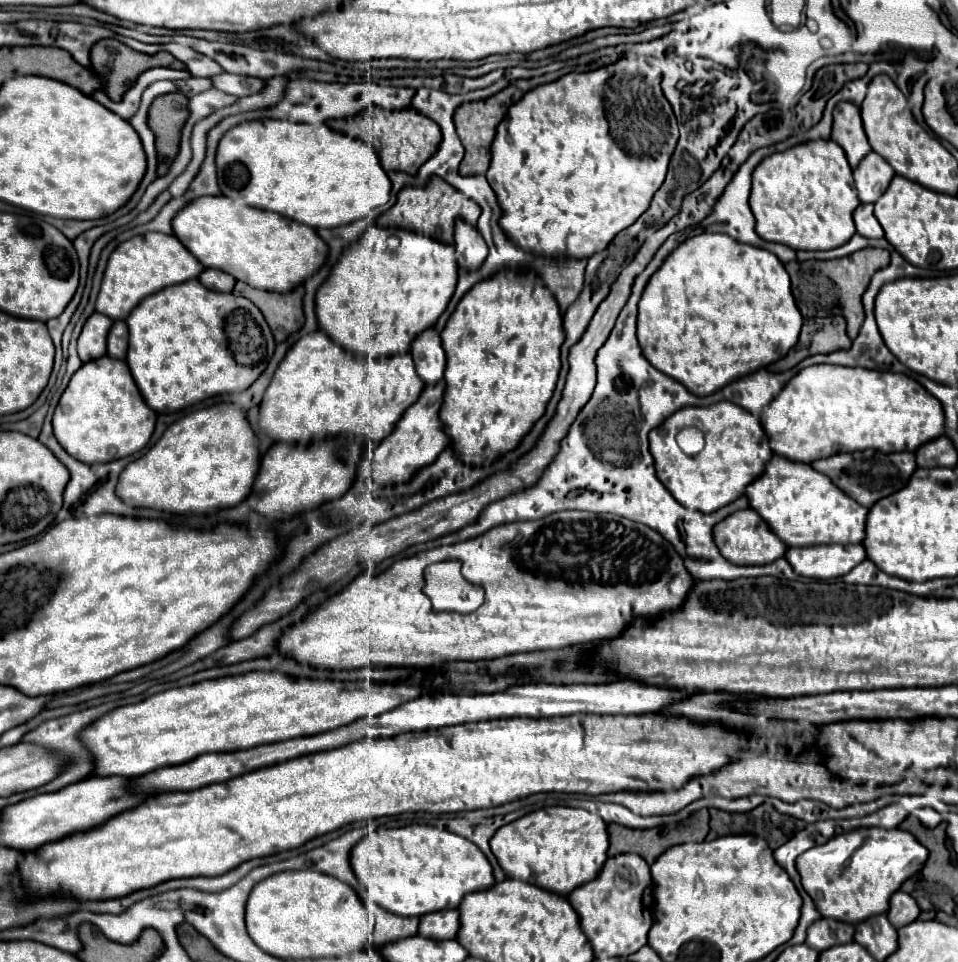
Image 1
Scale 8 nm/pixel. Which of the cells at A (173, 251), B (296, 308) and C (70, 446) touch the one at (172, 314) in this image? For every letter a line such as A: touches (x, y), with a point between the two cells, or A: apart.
A: touches (156, 292)
B: touches (258, 310)
C: touches (138, 388)

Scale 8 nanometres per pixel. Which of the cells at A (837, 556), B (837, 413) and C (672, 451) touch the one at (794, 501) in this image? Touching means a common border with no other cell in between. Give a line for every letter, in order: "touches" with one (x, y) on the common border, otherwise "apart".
A: touches (825, 544)
B: touches (790, 459)
C: touches (758, 475)

